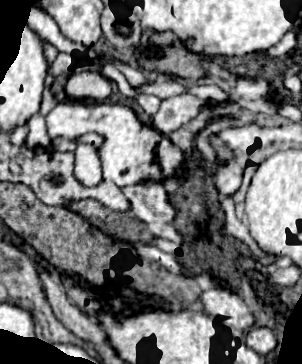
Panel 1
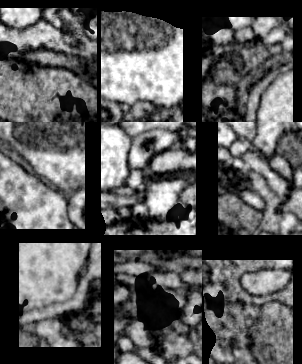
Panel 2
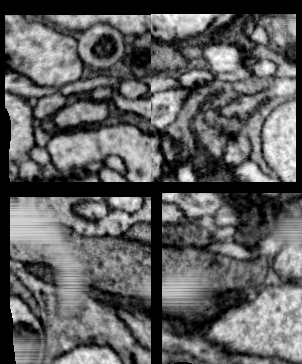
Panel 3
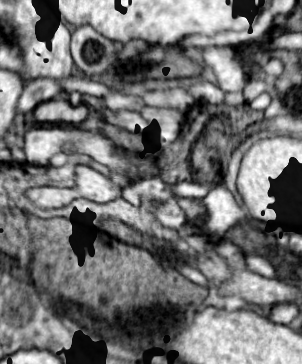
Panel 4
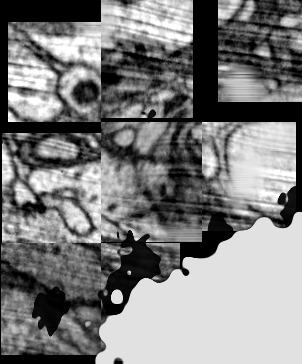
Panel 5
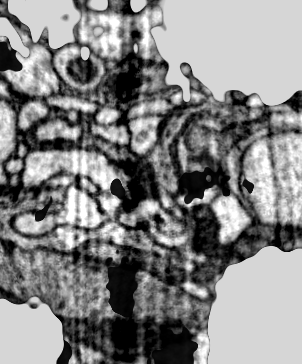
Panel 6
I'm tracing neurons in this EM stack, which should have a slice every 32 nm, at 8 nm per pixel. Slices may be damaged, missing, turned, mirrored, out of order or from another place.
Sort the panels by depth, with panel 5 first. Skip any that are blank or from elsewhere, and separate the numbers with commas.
5, 1, 3, 6, 4, 2

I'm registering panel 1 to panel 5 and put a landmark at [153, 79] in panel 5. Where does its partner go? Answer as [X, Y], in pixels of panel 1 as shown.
[199, 72]

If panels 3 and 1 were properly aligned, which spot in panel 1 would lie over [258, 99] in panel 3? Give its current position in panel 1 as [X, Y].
[271, 136]

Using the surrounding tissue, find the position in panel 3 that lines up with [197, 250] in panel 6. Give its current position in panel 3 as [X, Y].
[239, 211]

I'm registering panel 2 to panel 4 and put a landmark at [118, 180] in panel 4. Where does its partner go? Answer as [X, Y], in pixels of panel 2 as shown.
[154, 363]

